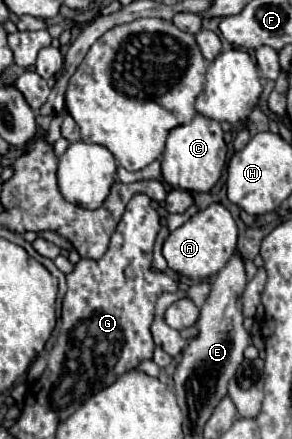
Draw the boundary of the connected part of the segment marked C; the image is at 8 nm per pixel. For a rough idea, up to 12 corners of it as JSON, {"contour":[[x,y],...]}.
{"contour":[[197,113],[169,131],[173,189],[211,191],[227,161],[221,125]]}

